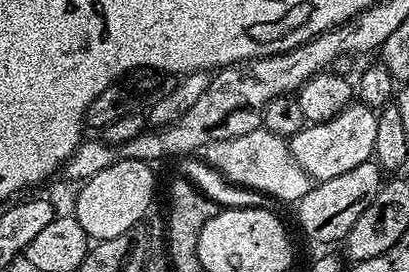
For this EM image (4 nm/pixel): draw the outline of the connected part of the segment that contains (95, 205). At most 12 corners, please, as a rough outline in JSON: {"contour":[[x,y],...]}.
{"contour":[[119,159],[82,180],[87,236],[140,226],[155,199],[150,163]]}

